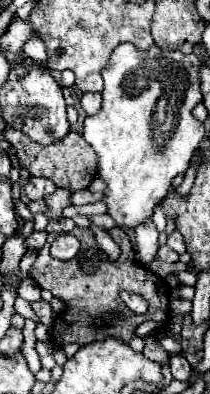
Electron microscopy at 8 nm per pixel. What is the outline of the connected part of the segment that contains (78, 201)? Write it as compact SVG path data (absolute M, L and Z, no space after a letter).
M80 190L80 192L72 194L72 204L76 206L86 205L88 202L98 202L98 200L100 200L100 194L92 194L88 190Z

